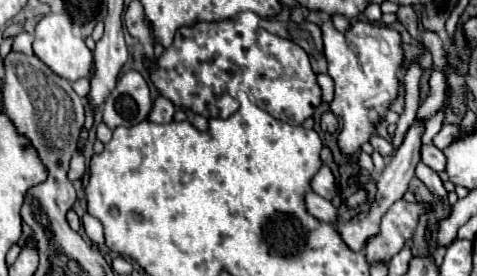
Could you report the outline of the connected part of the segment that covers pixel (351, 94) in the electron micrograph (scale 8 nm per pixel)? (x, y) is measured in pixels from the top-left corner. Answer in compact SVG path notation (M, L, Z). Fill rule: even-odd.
M328 21L322 25L322 35L328 75L334 81L330 111L342 121L338 145L344 157L354 157L358 147L376 133L376 123L382 121L388 105L398 95L396 71L402 65L402 41L394 29L370 21L354 21L344 33Z

